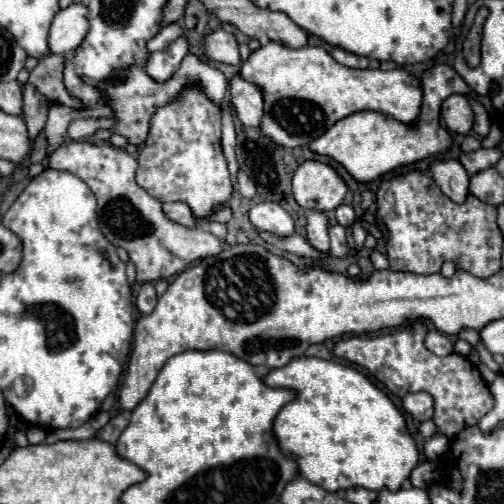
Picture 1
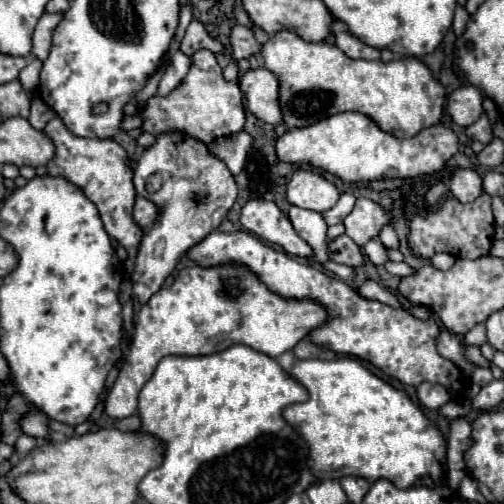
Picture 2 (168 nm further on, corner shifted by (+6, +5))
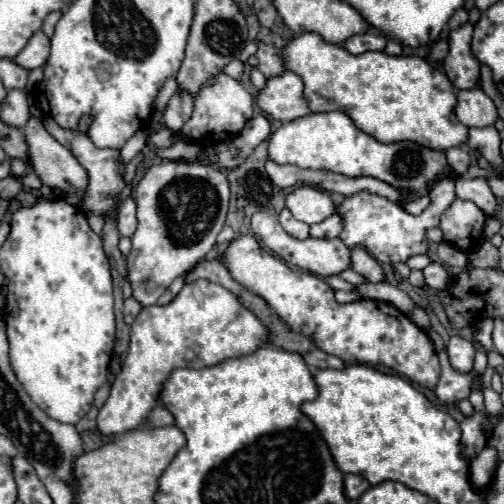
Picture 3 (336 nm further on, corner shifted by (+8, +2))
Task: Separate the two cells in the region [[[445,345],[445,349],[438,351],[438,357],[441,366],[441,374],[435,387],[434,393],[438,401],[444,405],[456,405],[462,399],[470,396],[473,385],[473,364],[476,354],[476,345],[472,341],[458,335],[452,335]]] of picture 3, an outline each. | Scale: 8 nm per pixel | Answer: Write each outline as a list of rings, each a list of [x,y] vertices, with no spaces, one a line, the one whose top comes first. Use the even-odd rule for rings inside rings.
[[[452,335],[449,340],[445,345],[445,350],[448,353],[450,366],[460,374],[471,373],[476,345],[458,335]]]
[[[445,349],[437,352],[441,374],[435,387],[434,393],[438,401],[444,405],[456,405],[462,399],[470,396],[473,385],[473,372],[460,374],[449,363],[448,353]]]

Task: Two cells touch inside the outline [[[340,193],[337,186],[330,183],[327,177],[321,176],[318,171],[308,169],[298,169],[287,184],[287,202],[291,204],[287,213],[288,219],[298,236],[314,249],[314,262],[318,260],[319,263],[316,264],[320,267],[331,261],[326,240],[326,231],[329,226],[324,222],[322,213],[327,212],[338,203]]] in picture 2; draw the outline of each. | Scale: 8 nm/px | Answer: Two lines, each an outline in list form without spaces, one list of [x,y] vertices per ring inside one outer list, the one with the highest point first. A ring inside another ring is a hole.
[[[298,169],[287,184],[287,202],[322,214],[338,203],[340,191],[318,171]]]
[[[290,205],[287,216],[298,236],[314,249],[314,262],[318,260],[319,263],[316,264],[322,267],[323,264],[331,261],[326,240],[326,231],[329,226],[324,222],[322,214]]]

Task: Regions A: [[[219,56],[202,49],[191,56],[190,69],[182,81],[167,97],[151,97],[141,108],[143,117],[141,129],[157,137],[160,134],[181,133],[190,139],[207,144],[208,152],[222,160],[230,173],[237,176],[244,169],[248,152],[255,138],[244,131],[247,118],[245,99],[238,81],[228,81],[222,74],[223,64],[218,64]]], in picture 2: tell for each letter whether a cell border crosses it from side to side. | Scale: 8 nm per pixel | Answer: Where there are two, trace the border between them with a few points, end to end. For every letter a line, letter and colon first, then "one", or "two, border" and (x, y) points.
A: two, border (243, 129), (233, 134), (214, 138), (207, 145)

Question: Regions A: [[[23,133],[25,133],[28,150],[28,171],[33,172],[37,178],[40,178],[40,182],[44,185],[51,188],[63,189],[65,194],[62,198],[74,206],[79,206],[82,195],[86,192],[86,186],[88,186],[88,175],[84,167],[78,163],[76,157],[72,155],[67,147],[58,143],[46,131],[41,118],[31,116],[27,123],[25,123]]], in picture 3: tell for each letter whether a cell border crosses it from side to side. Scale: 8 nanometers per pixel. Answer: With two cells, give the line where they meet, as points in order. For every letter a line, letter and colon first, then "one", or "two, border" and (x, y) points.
A: one

